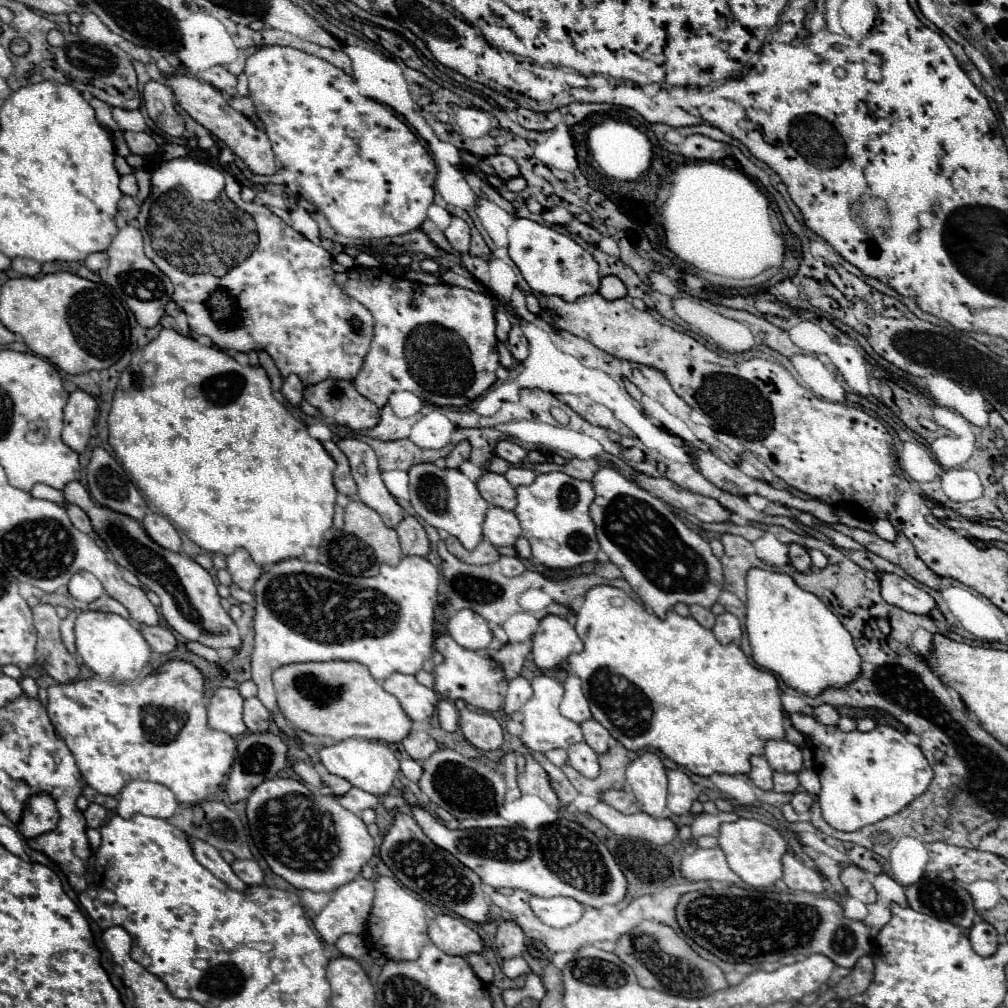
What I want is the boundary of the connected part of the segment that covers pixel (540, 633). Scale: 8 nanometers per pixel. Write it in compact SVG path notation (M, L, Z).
M545 616L533 636L533 660L543 670L557 670L567 656L581 652L581 648L581 638L563 616Z

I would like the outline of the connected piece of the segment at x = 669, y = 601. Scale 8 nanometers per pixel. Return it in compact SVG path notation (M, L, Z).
M599 468L591 484L595 490L595 502L591 504L591 518L597 526L597 538L601 550L609 556L613 564L617 564L617 568L623 572L623 578L631 584L631 588L637 592L643 604L651 606L659 618L665 618L665 612L673 608L677 602L685 602L689 606L699 604L705 608L711 608L717 602L719 592L723 588L723 570L719 558L711 552L709 544L697 532L687 528L669 510L669 506L663 500L651 496L651 492L645 492L641 486L621 476L615 468Z

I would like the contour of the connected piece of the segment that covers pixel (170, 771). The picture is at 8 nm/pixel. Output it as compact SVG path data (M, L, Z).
M167 660L153 674L133 684L111 684L99 678L49 686L47 714L73 752L85 782L101 794L117 796L131 780L151 780L167 786L179 802L197 804L213 796L235 760L235 740L209 728L203 702L205 676L187 660Z

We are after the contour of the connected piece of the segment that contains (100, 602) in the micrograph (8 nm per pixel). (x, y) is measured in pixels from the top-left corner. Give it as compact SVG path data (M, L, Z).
M101 596L101 598L93 600L93 604L89 604L87 608L89 608L89 610L99 610L99 612L115 612L115 614L119 614L119 616L131 620L127 608L125 608L119 600L111 598L111 596Z

